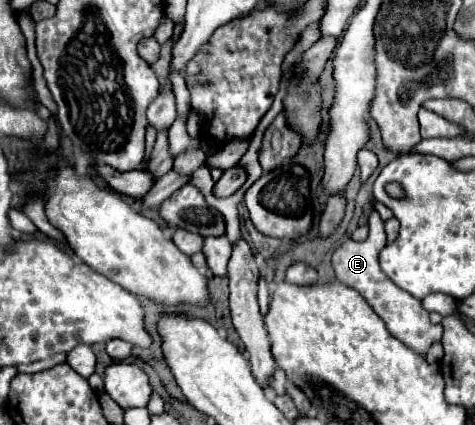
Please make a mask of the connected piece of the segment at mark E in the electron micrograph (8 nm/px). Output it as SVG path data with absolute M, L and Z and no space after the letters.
M374 211L368 219L370 225L370 235L366 241L346 241L340 249L334 251L332 255L332 265L336 271L336 277L346 283L350 289L356 289L362 293L362 297L368 301L368 305L380 315L380 319L386 323L388 331L400 339L402 343L406 343L410 349L414 349L416 353L426 353L428 347L434 341L442 339L442 325L432 325L428 321L428 313L422 309L420 301L414 299L412 295L408 295L406 291L398 289L380 269L378 265L378 253L382 251L382 247L386 245L386 231L384 231L384 221L380 219L380 215Z

